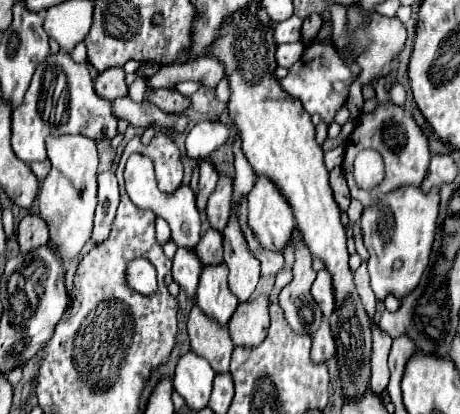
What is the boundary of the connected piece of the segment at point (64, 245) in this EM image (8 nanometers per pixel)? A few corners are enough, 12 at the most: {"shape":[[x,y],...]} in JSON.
{"shape":[[47,137],[39,215],[63,261],[91,237],[95,141]]}

